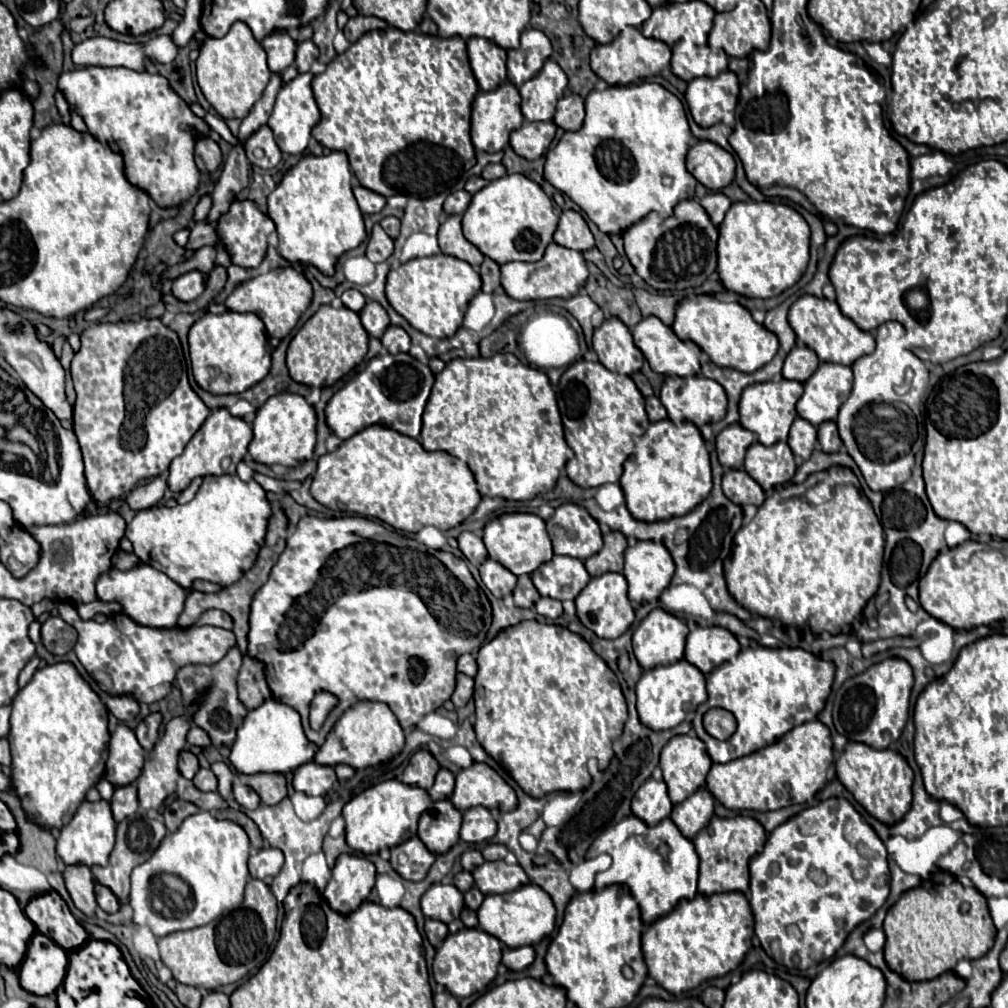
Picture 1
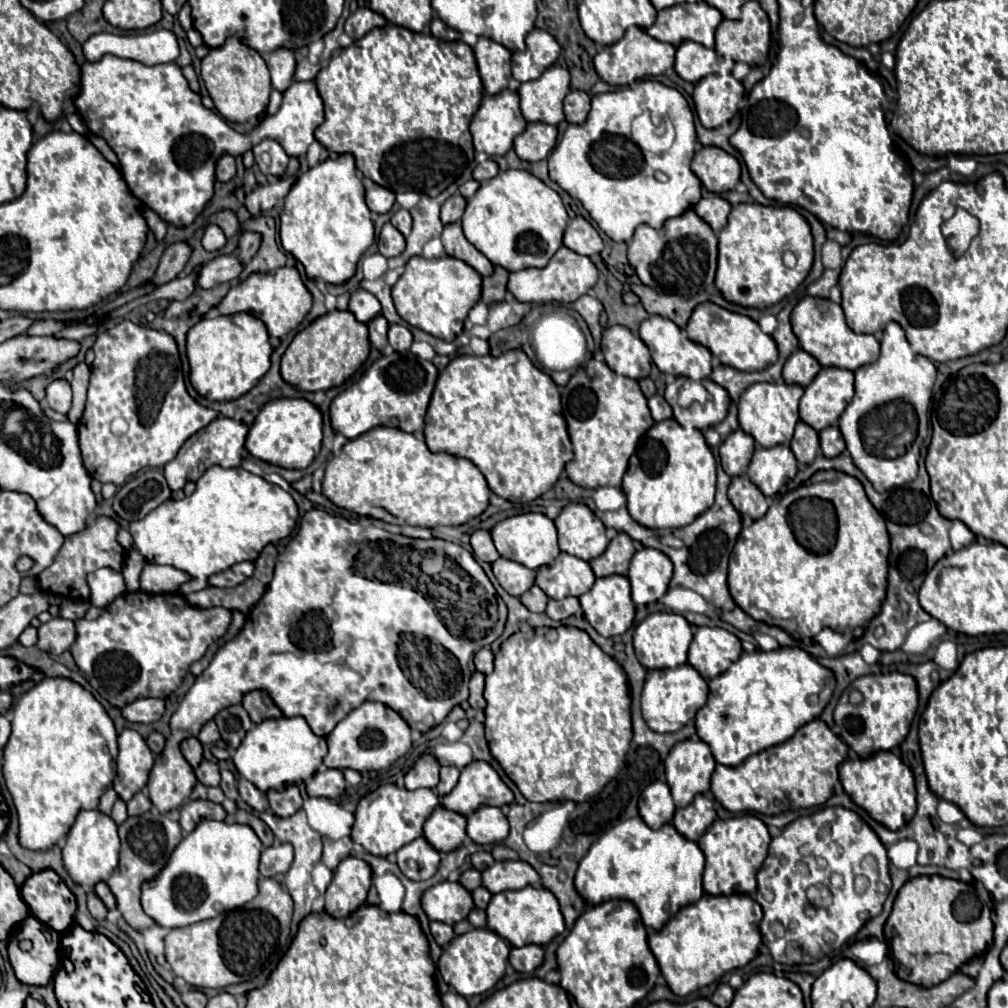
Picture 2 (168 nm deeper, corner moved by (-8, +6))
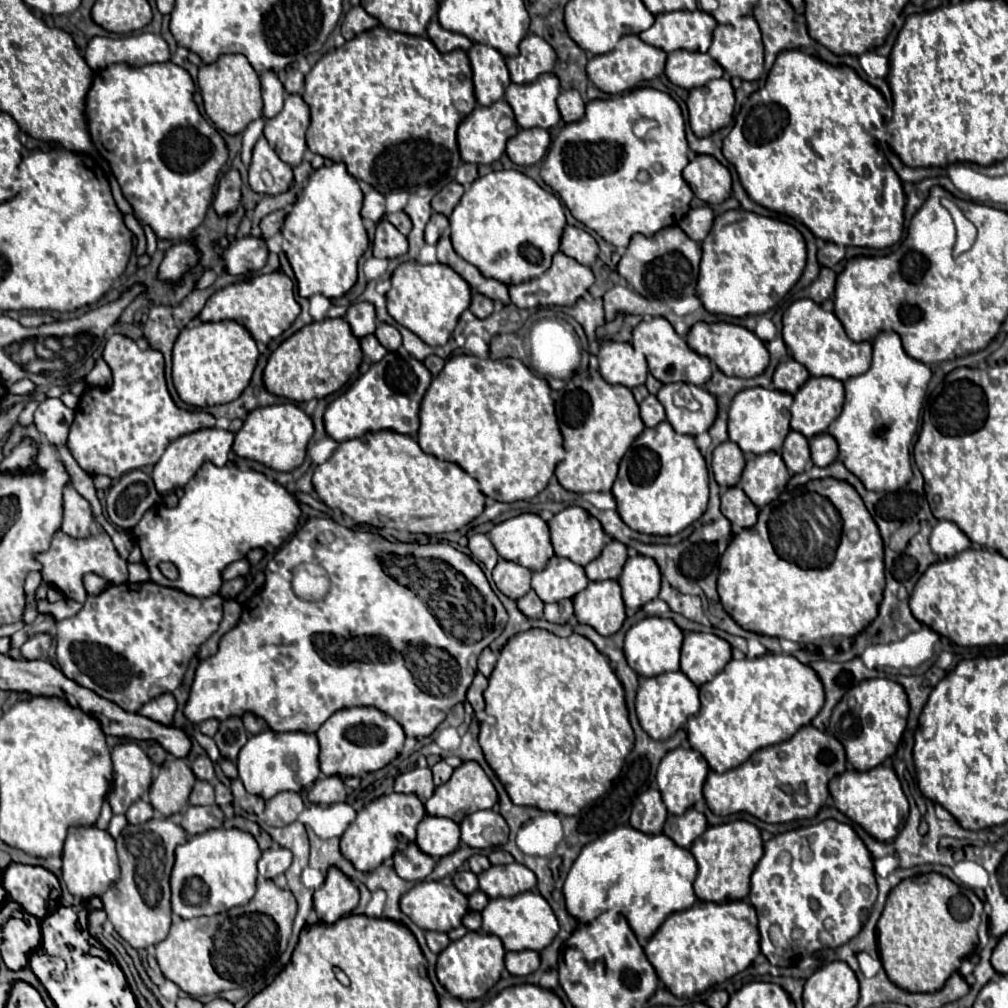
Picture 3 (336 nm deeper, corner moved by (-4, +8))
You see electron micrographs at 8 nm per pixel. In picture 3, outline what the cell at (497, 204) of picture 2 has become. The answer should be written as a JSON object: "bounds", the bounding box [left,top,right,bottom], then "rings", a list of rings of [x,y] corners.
{"bounds":[450,170,566,284],"rings":[[[498,170],[474,180],[474,184],[464,192],[458,206],[450,214],[454,250],[464,260],[478,266],[484,276],[496,278],[504,284],[520,284],[546,272],[550,268],[552,256],[560,248],[560,236],[564,226],[566,218],[560,200],[518,170]]]}

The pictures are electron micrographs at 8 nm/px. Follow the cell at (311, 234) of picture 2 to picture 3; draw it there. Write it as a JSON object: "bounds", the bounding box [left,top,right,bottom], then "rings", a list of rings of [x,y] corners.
{"bounds":[282,162,370,298],"rings":[[[342,162],[312,172],[282,226],[282,250],[296,274],[300,296],[324,294],[326,298],[340,298],[354,286],[358,260],[370,244],[360,210],[362,190]]]}

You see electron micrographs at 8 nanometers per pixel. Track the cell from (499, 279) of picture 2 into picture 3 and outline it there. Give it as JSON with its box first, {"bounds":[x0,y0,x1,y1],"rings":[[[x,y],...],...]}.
{"bounds":[470,290,494,318],"rings":[[[476,290],[472,292],[472,304],[470,304],[470,310],[478,316],[478,318],[486,318],[494,312],[494,300],[486,298],[484,294],[478,294]]]}

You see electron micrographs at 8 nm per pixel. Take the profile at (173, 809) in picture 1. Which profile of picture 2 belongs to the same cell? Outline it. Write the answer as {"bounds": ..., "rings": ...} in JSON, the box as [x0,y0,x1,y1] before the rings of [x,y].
{"bounds":[180,800,226,834],"rings":[[[190,800],[180,810],[180,826],[186,834],[190,834],[200,820],[224,820],[224,818],[226,810],[210,800]]]}

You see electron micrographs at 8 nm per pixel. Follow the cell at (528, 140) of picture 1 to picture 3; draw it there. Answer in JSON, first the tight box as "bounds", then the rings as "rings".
{"bounds":[506,128,550,166],"rings":[[[520,128],[506,144],[506,154],[514,164],[532,166],[546,156],[550,146],[550,134],[542,128]]]}

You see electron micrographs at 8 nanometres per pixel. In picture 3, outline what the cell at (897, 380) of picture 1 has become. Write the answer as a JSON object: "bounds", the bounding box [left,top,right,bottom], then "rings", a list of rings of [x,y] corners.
{"bounds":[830,332,932,492],"rings":[[[894,332],[876,336],[874,358],[868,372],[844,382],[846,402],[842,414],[830,424],[844,466],[856,474],[868,490],[897,492],[912,478],[910,446],[918,430],[918,420],[932,377],[930,368],[910,358]]]}

